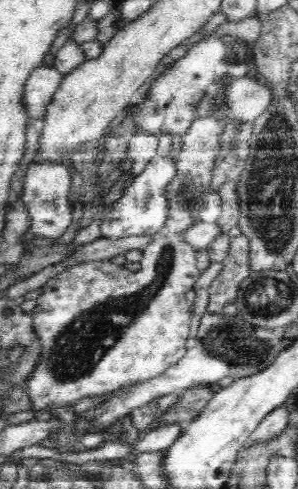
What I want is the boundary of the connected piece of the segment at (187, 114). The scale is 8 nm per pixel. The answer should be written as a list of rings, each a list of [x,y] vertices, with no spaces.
[[[212,34],[201,39],[189,48],[185,56],[174,61],[154,80],[143,102],[132,107],[135,132],[149,134],[184,135],[197,117],[195,106],[201,102],[205,92],[228,70],[226,63],[227,43],[219,39],[221,35]]]

